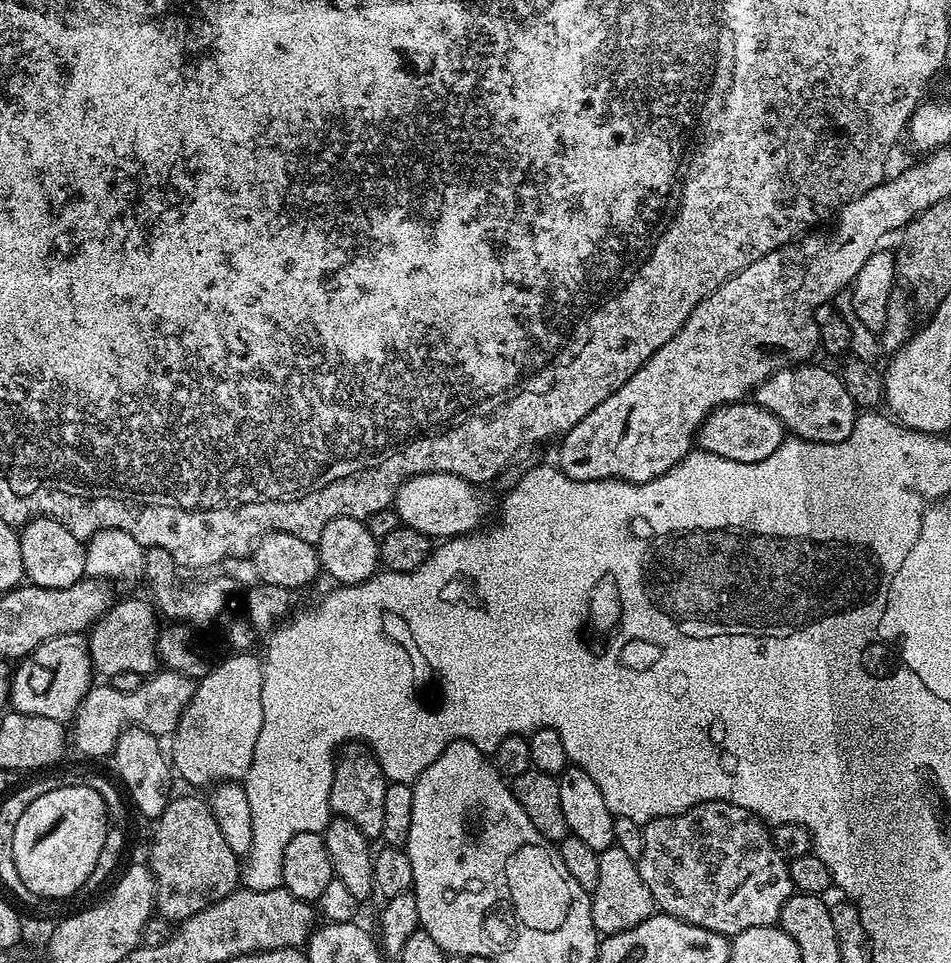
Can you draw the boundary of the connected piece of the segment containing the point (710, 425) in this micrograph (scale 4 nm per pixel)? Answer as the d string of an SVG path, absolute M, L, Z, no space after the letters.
M755 402L723 404L700 423L698 433L698 444L703 451L718 458L730 458L730 462L747 464L757 464L762 462L762 458L770 458L785 439L786 429L782 421Z

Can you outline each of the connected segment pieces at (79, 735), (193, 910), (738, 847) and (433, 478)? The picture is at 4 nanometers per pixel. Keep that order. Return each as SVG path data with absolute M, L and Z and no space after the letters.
M160 670L149 675L142 686L132 692L123 692L112 687L111 683L93 683L85 694L84 700L76 708L74 723L70 728L70 740L84 756L107 757L115 748L124 729L131 726L141 728L157 738L172 734L179 722L180 715L187 708L196 690L194 680L181 673Z
M196 796L169 799L166 810L155 821L152 849L148 852L147 867L152 869L156 884L155 911L168 920L183 922L198 914L208 904L226 898L240 884L241 861L226 846L222 830L211 807Z
M721 800L702 802L685 812L679 812L673 816L654 818L643 825L643 829L644 841L642 842L642 854L638 861L638 867L642 874L642 882L646 882L646 886L652 895L653 905L663 915L685 920L694 926L702 926L706 930L721 932L723 936L731 938L742 930L750 930L754 926L775 925L780 919L782 906L794 894L788 861L784 859L784 855L774 846L769 825L761 820L759 816L755 816L750 810L742 810L742 806L734 806L730 802L722 802Z
M427 472L421 476L409 476L394 497L394 509L399 523L413 528L429 538L455 538L475 533L484 520L484 500L467 480L445 472Z

